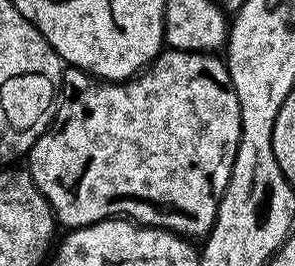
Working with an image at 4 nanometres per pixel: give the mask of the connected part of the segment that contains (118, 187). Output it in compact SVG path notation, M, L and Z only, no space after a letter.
M166 49L154 58L149 67L125 81L103 81L86 74L78 67L67 66L62 72L62 86L58 109L54 112L54 122L32 145L28 156L30 162L28 170L36 189L40 189L40 193L53 209L55 220L61 226L63 223L66 229L87 227L105 219L119 218L129 219L143 227L158 227L161 231L172 231L191 241L198 241L210 234L212 225L216 221L224 189L228 189L228 181L232 177L232 165L236 161L241 132L240 101L236 101L236 89L232 85L229 73L226 72L225 62L217 54Z

